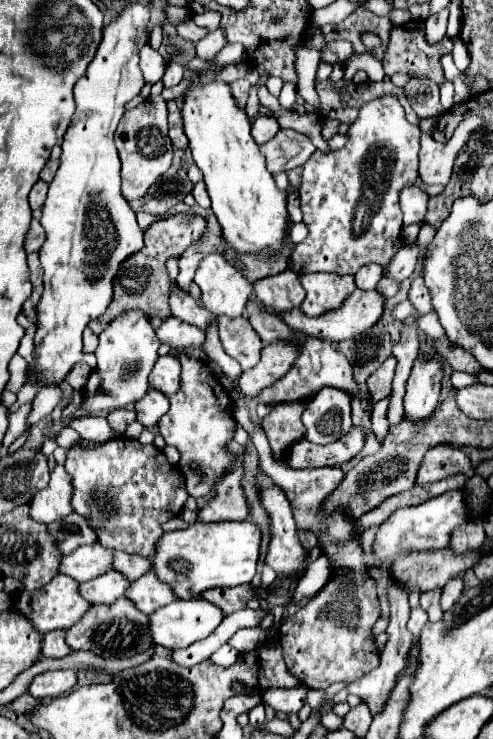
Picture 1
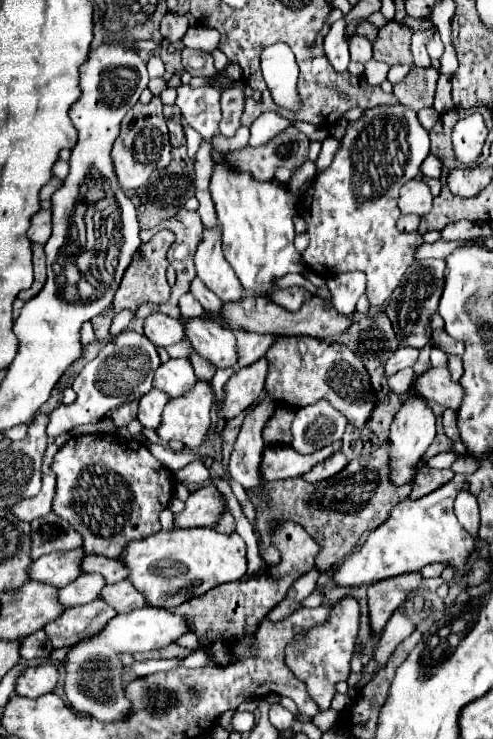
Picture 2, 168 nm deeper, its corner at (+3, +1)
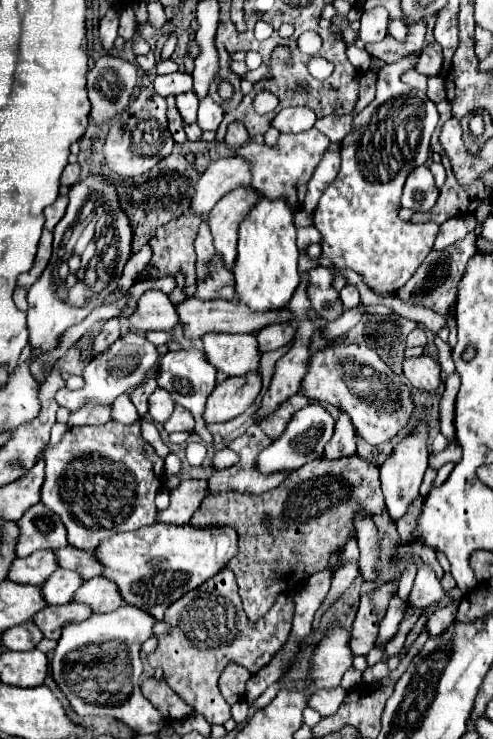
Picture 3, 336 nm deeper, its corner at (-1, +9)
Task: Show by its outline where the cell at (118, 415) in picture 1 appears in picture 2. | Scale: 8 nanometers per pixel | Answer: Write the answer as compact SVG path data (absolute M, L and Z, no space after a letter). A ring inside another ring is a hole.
M127 402L125 406L119 406L111 412L111 418L117 426L127 426L131 420L137 418L137 402Z

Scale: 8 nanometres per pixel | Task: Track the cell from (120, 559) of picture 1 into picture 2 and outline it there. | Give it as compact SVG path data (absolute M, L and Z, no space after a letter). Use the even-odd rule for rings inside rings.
M85 556L81 560L81 570L83 572L95 572L105 578L107 584L115 584L119 580L127 578L125 566L121 566L121 560L117 558L101 558L101 556Z

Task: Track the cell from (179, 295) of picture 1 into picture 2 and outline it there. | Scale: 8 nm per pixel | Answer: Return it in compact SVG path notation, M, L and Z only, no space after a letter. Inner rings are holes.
M201 318L189 320L187 338L211 364L217 368L233 368L237 366L237 348L235 334L225 330L223 326L213 326L213 322L201 322Z

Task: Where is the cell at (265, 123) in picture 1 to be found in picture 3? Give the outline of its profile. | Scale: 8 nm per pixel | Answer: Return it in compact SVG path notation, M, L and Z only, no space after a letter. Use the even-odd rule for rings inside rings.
M295 106L295 108L283 108L273 118L273 128L279 132L303 132L313 128L315 124L315 112L307 106Z

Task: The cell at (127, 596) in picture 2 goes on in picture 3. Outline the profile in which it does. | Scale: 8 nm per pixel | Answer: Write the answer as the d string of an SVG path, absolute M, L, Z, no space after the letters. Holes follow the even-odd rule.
M105 576L87 580L81 590L77 590L73 600L89 604L93 612L113 612L125 604L121 594L117 594L117 586L113 586L113 582L109 582Z

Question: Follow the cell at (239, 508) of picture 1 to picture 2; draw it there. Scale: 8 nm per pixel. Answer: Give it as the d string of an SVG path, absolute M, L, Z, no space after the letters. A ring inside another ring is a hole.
M207 484L189 494L185 510L173 516L173 524L177 528L211 528L217 520L217 514L221 514L221 494L215 484Z

